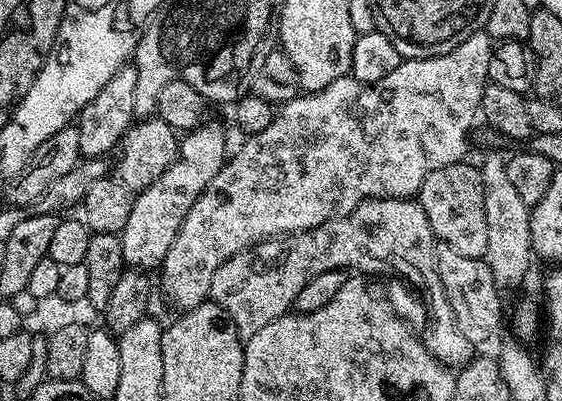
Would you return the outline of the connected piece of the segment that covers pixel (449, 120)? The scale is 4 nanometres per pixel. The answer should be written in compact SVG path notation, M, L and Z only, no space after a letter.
M483 30L464 38L464 42L460 42L460 46L456 46L456 50L448 50L448 54L419 60L403 59L402 64L396 66L396 70L392 70L392 74L388 74L388 78L375 84L361 84L360 81L347 74L336 78L336 82L324 86L324 90L307 92L287 99L275 111L272 122L266 129L260 130L260 134L255 136L245 137L241 141L243 144L235 152L233 149L226 165L218 171L216 178L212 178L212 182L208 182L208 186L200 194L200 198L196 198L192 210L188 210L188 214L180 226L180 234L176 234L176 242L172 242L172 250L168 250L160 269L162 288L166 291L167 298L178 307L178 310L189 310L207 303L212 286L212 274L216 274L216 270L220 270L220 266L224 266L224 262L228 262L228 258L245 252L247 248L253 248L255 244L260 244L263 240L273 240L299 232L307 232L329 220L339 220L340 217L356 210L356 206L360 206L365 200L383 200L384 198L409 200L417 197L418 191L424 186L424 178L428 178L428 174L432 174L432 170L440 170L444 166L463 163L467 159L466 143L470 140L470 127L473 126L474 119L476 121L479 119L482 95L490 79L488 62L492 58L494 45L495 41L491 40L489 34Z

